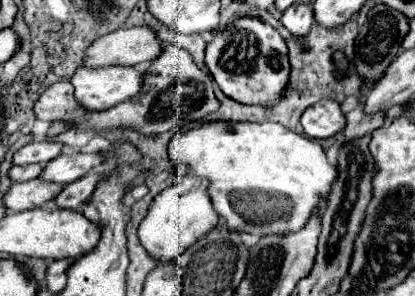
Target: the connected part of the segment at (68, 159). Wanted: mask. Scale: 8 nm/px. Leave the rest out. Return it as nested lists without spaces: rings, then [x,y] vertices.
[[[73,152],[73,154],[61,154],[55,160],[47,162],[41,178],[49,182],[59,182],[59,184],[69,184],[75,182],[77,178],[85,176],[85,172],[99,168],[105,162],[103,154],[83,154],[83,152]]]

